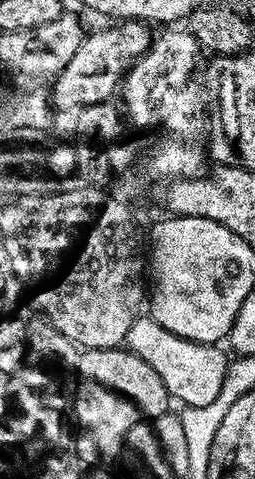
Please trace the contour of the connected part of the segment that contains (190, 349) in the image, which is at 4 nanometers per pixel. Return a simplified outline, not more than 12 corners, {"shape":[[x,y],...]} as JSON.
{"shape":[[150,314],[135,319],[130,351],[174,399],[209,406],[229,356],[179,337]]}

